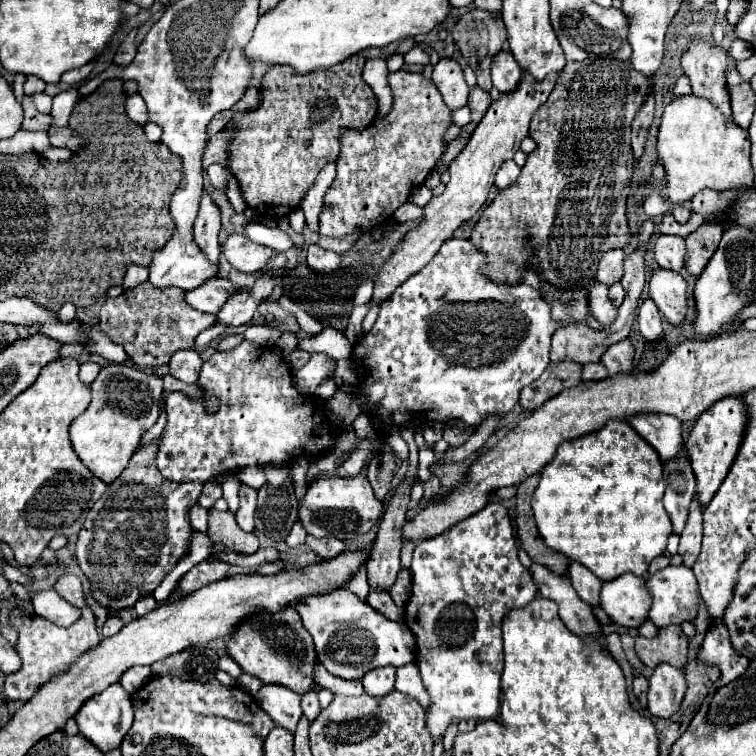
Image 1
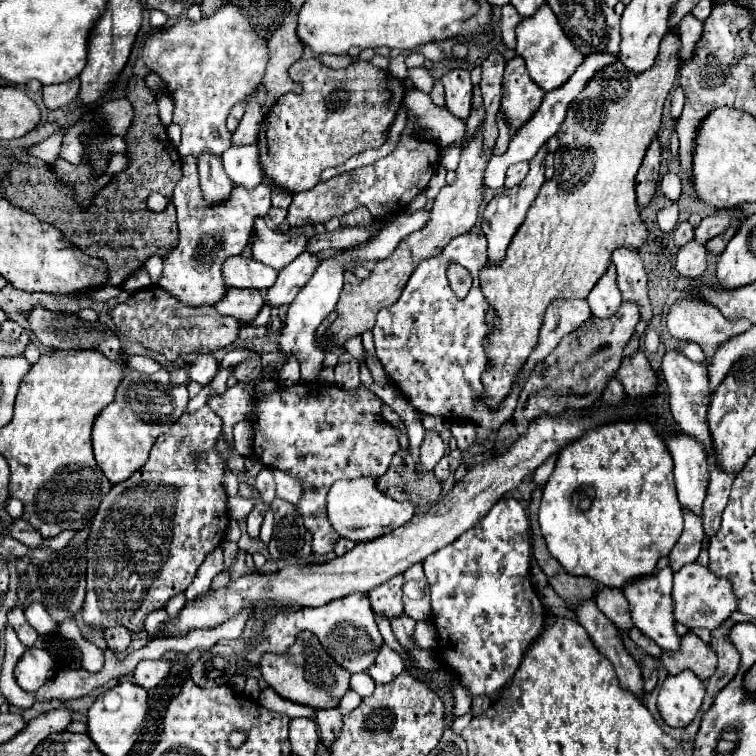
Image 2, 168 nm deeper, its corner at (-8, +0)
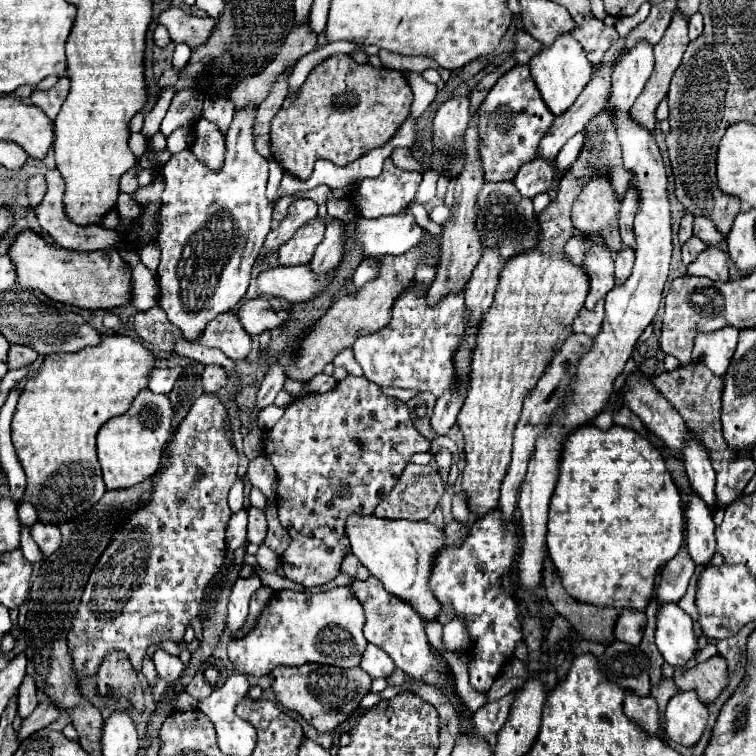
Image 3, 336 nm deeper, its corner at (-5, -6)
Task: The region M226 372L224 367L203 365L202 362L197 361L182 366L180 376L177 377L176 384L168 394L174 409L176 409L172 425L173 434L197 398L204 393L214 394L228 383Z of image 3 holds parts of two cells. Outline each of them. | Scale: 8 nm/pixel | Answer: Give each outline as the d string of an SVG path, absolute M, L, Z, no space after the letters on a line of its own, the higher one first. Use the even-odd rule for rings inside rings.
M197 361L182 366L180 376L177 377L176 384L173 385L173 389L168 394L174 409L176 409L176 416L172 425L173 434L195 400L204 394L201 380L202 369L204 368L205 365Z
M205 365L202 369L202 388L206 394L214 394L228 383L226 369L218 365Z

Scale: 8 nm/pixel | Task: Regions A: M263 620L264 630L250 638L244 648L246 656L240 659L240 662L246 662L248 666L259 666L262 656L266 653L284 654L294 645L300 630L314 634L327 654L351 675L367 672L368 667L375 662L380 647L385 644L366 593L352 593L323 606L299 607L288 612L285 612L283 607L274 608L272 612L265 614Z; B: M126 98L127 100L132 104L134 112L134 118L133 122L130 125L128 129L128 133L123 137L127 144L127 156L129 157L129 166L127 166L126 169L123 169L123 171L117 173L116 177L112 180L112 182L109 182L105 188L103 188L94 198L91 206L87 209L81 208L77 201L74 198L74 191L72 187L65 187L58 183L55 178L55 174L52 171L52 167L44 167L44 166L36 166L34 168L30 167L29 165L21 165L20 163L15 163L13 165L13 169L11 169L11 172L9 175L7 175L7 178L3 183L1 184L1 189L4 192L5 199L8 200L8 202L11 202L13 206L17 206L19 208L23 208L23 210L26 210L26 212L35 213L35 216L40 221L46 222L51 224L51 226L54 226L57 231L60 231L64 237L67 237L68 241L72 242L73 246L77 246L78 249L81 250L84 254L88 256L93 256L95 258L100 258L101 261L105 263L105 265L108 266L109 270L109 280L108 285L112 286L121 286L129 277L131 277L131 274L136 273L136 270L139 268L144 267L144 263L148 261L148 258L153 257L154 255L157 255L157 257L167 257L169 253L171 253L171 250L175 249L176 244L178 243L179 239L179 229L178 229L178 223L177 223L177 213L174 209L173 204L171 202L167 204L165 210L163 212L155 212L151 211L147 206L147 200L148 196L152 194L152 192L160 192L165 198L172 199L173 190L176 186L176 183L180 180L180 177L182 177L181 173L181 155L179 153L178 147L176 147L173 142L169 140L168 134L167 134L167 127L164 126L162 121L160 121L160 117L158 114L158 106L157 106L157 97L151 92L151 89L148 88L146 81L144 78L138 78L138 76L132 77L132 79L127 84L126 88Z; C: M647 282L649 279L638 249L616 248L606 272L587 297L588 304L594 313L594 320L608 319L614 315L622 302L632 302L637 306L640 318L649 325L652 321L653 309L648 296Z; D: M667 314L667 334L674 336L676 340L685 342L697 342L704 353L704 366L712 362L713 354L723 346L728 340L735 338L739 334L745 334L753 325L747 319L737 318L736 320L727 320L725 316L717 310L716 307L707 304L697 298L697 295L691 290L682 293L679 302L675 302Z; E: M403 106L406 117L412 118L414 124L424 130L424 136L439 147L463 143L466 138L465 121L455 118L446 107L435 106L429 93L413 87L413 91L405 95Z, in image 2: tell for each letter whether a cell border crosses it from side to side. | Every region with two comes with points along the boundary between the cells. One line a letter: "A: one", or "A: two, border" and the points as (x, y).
A: one
B: one
C: two, border (611, 260), (616, 272), (615, 284), (623, 301)
D: one
E: one

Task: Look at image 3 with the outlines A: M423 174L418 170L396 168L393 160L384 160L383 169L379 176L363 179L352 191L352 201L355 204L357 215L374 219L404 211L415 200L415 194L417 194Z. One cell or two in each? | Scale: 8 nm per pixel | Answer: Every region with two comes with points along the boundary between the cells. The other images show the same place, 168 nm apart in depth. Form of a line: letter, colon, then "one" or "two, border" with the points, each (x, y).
A: one

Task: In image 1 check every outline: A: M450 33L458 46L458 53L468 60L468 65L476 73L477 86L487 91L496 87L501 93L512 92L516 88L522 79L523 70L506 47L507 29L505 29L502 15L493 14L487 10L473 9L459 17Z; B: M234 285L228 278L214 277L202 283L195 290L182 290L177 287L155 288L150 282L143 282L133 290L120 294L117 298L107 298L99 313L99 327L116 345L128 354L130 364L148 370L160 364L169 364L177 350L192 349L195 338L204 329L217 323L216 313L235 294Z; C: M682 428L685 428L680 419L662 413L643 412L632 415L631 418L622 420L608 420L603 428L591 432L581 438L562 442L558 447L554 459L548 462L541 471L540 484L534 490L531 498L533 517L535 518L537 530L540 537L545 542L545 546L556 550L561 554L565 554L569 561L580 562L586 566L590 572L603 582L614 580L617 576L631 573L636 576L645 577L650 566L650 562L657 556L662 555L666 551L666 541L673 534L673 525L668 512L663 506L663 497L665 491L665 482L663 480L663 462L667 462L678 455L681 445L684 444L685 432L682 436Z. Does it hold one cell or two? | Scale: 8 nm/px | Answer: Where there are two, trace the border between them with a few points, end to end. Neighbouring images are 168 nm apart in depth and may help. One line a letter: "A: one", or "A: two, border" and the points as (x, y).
A: two, border (506, 47), (501, 49), (491, 60), (490, 81), (493, 86)
B: two, border (185, 291), (184, 298), (190, 306), (214, 315)
C: two, border (624, 421), (651, 445), (663, 461)

